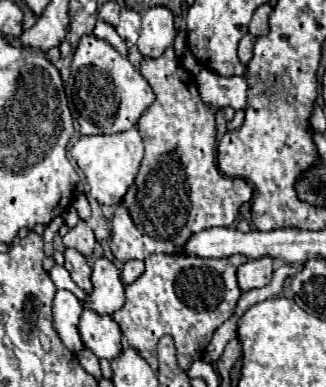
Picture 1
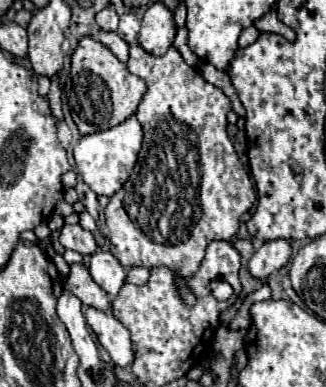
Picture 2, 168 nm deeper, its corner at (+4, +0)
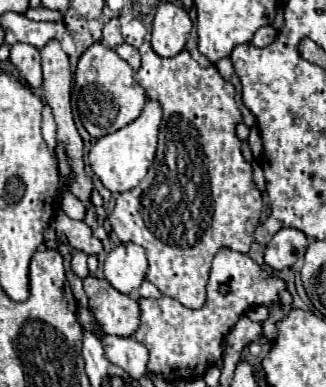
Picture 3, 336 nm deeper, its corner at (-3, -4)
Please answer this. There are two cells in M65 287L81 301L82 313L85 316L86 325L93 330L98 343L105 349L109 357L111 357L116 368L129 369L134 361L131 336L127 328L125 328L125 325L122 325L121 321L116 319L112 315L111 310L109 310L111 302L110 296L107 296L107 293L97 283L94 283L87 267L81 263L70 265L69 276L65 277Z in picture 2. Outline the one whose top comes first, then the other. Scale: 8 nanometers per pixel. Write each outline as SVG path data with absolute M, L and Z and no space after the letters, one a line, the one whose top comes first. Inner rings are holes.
M81 263L70 265L69 276L65 277L65 287L79 298L82 306L109 311L110 296L94 283L85 265Z
M82 306L88 328L93 330L98 343L105 349L116 368L129 369L134 361L131 336L125 325L116 319L111 310Z

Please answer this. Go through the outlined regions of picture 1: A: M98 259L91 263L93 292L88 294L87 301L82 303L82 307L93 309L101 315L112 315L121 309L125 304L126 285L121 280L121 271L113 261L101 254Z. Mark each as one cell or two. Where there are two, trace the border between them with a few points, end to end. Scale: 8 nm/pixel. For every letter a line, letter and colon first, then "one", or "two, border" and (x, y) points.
A: one

